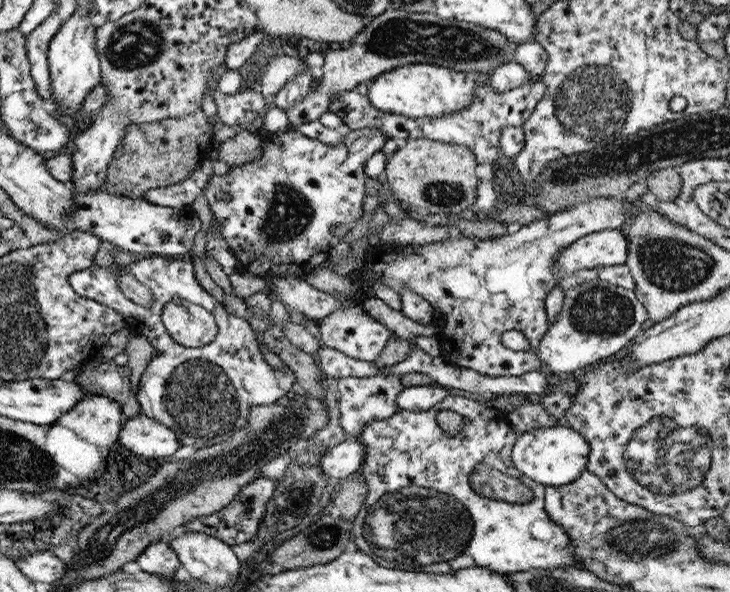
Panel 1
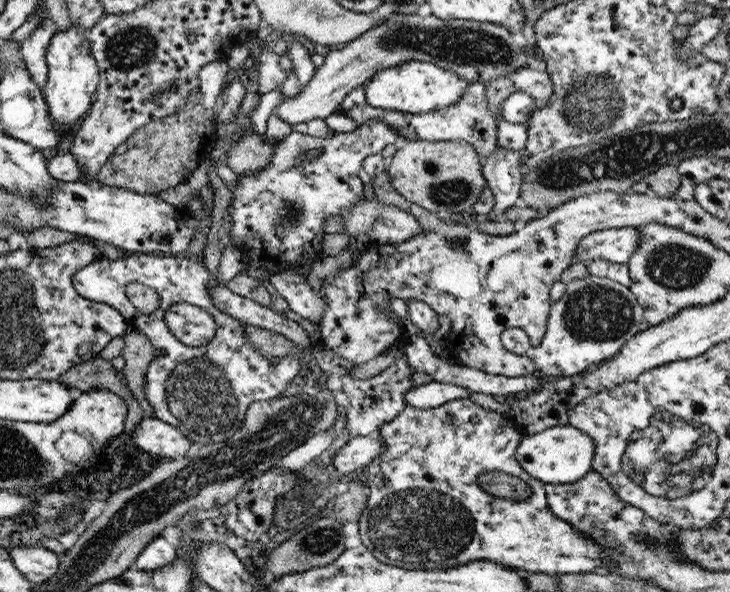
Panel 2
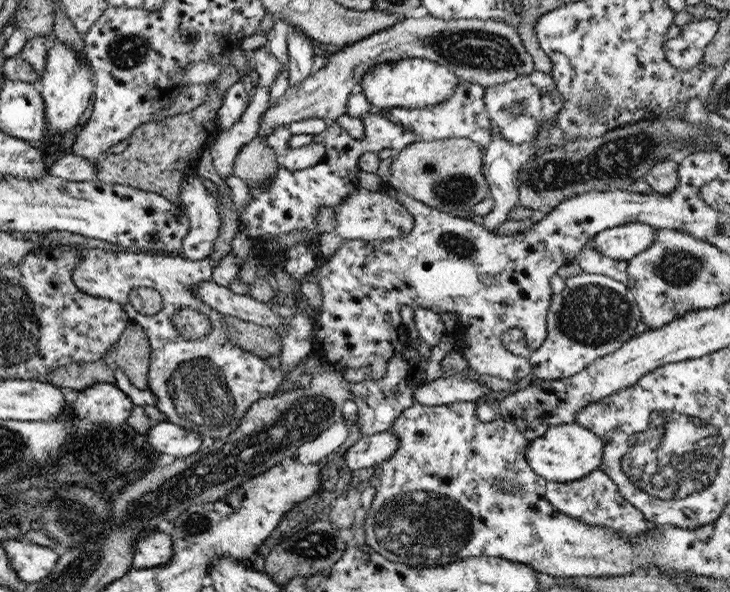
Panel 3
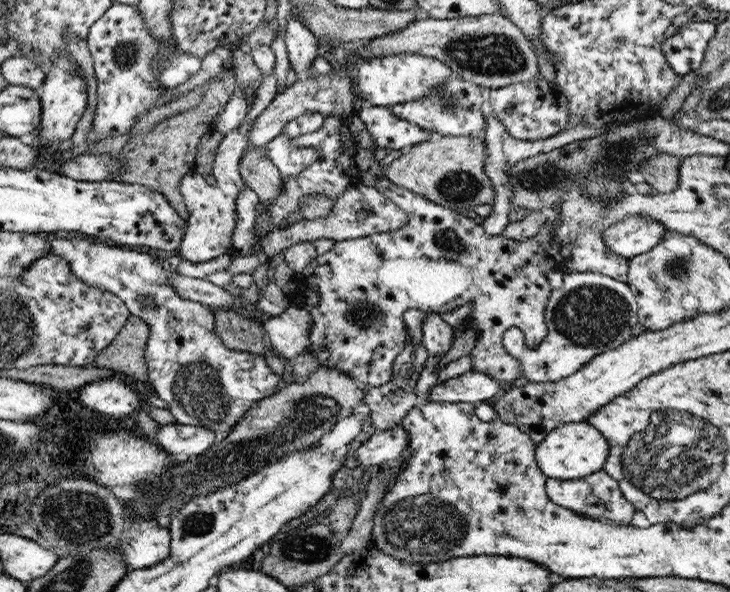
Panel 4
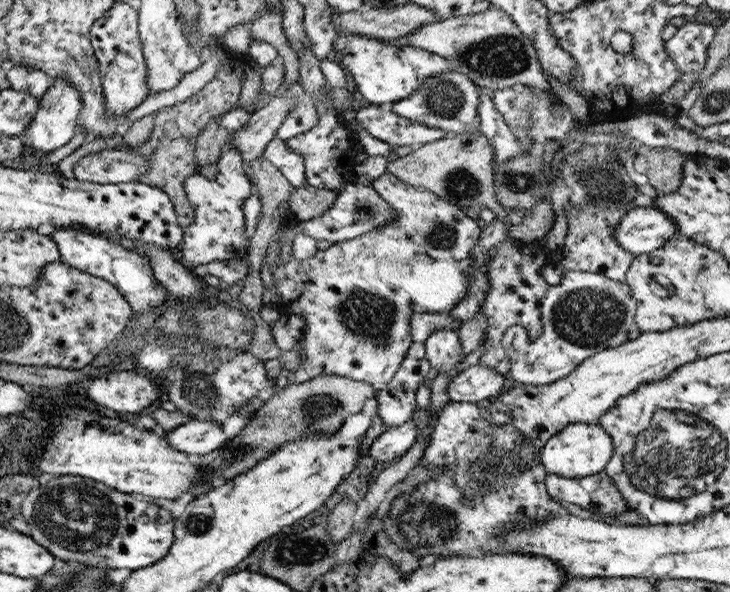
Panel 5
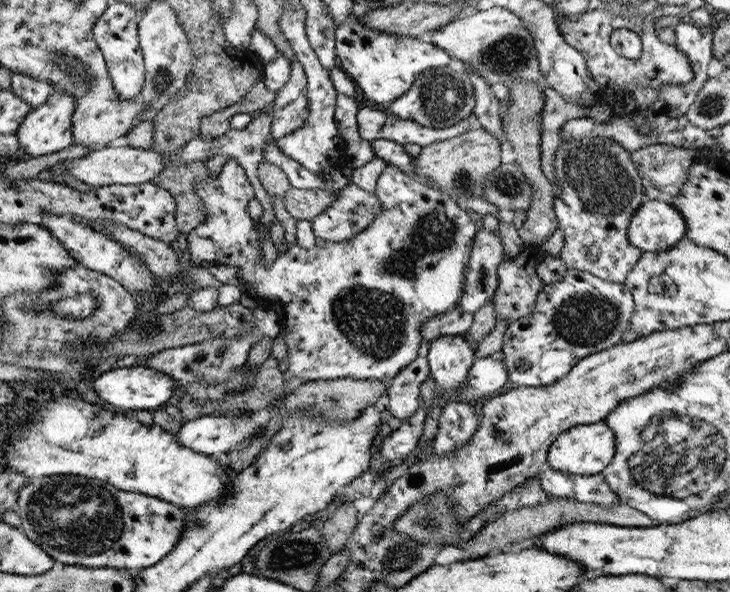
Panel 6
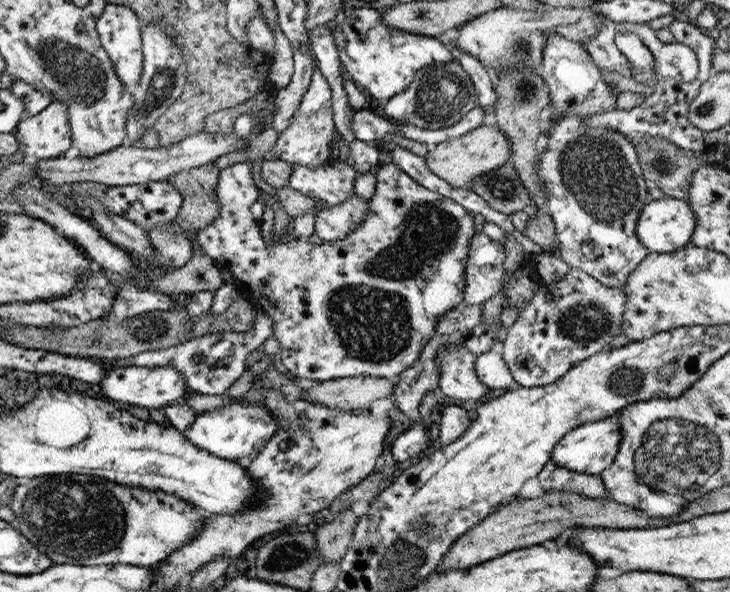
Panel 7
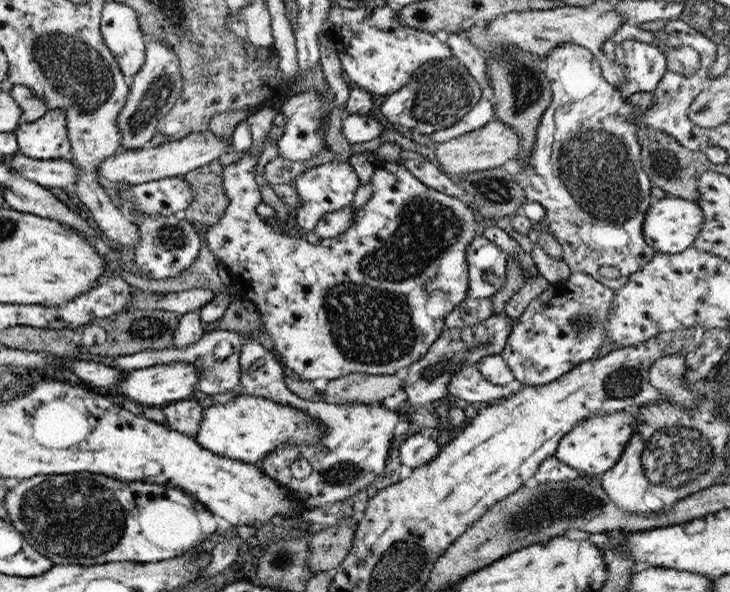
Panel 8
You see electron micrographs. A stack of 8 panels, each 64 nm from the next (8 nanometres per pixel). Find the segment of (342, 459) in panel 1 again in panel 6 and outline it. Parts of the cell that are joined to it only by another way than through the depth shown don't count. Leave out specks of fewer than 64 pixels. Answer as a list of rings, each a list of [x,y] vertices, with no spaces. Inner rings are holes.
[[[418,404],[414,414],[407,420],[403,420],[397,430],[393,430],[382,440],[379,446],[381,456],[387,461],[409,457],[419,442],[425,416],[422,405]]]

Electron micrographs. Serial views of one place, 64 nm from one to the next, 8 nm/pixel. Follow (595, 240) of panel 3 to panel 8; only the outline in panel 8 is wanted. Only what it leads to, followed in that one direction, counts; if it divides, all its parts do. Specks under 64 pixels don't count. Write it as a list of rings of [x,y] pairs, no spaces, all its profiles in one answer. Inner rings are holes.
[[[667,195],[661,200],[653,200],[650,204],[649,209],[645,212],[645,218],[643,218],[641,233],[643,233],[645,243],[655,249],[656,252],[677,254],[693,246],[702,221],[703,215],[701,215],[701,208],[697,202]]]

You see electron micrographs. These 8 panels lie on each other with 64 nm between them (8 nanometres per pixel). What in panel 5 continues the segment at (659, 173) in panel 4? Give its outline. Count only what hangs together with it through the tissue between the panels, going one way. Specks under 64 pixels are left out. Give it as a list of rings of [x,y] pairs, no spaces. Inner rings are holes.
[[[643,148],[633,156],[633,168],[647,177],[647,183],[659,194],[670,194],[678,190],[681,170],[691,155],[665,148]]]

